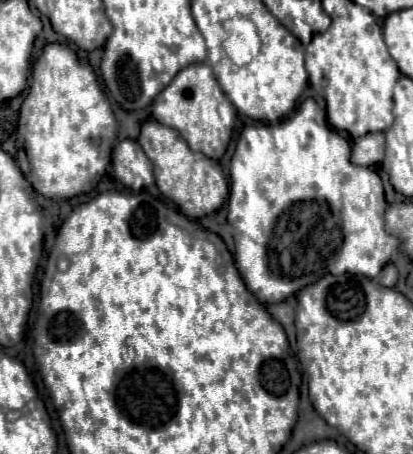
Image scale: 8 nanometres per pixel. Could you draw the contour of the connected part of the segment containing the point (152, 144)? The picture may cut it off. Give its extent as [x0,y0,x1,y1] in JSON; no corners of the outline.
[137,119,229,219]

